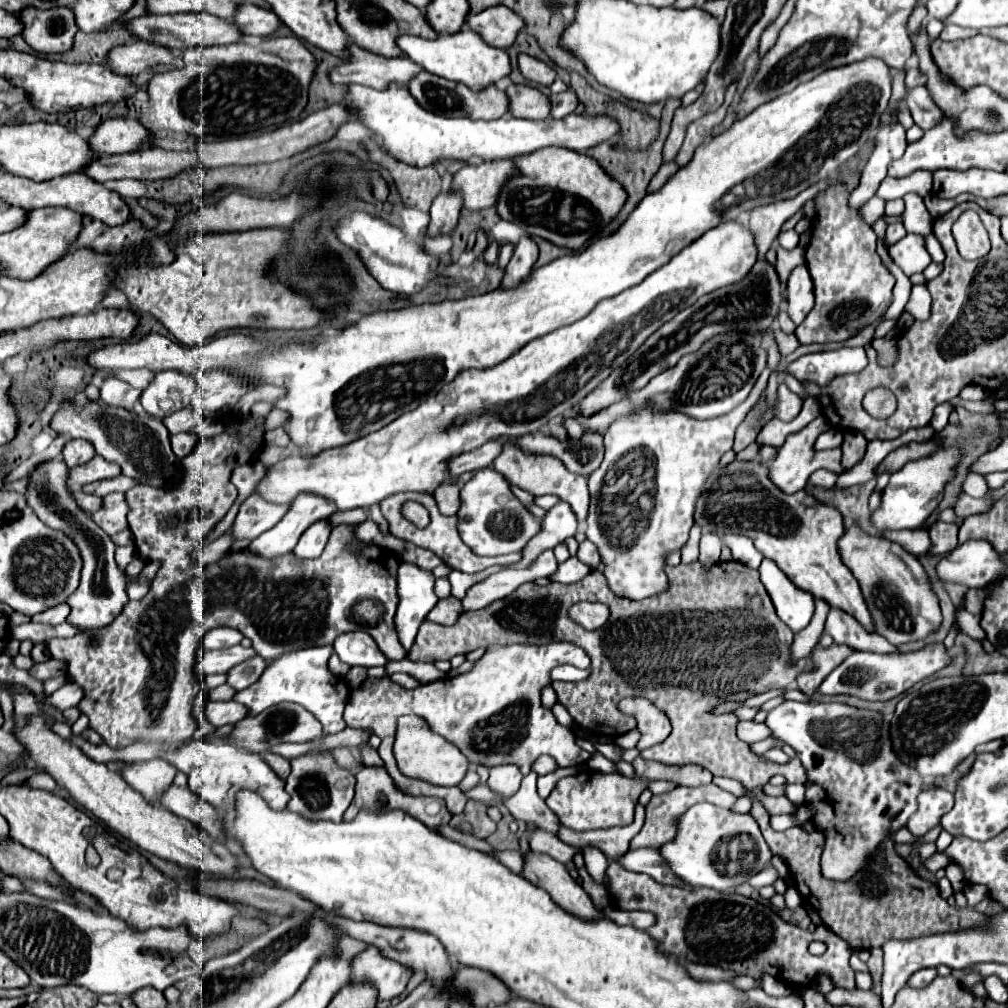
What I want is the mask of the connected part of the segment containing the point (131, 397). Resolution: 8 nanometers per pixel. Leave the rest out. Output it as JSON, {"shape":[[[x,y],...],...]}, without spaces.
{"shape":[[[105,378],[101,384],[101,402],[107,406],[117,406],[117,408],[125,408],[129,412],[133,412],[133,406],[139,402],[141,390],[133,388],[131,384],[119,380],[119,378]]]}

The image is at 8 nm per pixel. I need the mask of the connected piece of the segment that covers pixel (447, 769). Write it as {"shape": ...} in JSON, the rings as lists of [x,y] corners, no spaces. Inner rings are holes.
{"shape":[[[401,716],[397,718],[397,734],[395,734],[395,744],[393,744],[393,754],[399,764],[399,770],[415,780],[423,780],[435,786],[457,786],[465,772],[467,772],[467,758],[457,750],[455,744],[447,742],[439,734],[435,734],[425,722],[413,724],[413,718],[419,716]]]}

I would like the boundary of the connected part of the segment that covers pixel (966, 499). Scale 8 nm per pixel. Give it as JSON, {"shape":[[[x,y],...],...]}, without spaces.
{"shape":[[[961,496],[961,500],[957,502],[957,506],[955,506],[955,512],[957,512],[957,516],[961,516],[961,518],[967,518],[967,516],[971,516],[971,514],[979,514],[979,512],[987,512],[991,508],[991,504],[989,504],[989,498],[985,496],[985,498],[979,498],[979,500],[975,500],[975,498],[971,498],[971,496]]]}

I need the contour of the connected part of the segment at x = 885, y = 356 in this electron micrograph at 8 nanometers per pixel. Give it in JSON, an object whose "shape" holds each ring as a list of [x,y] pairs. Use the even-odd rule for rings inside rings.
{"shape":[[[891,330],[887,336],[873,340],[871,346],[877,350],[878,362],[881,366],[892,366],[897,360],[897,330]]]}

